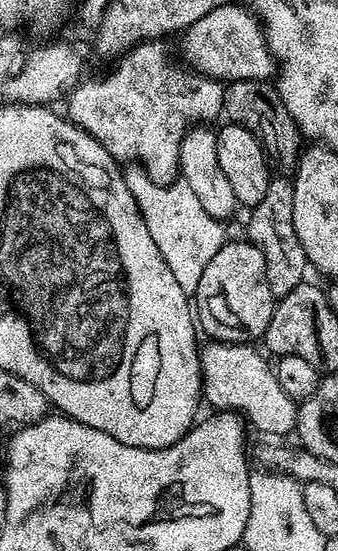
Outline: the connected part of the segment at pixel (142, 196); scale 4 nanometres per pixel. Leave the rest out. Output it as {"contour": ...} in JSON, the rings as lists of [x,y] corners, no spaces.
{"contour":[[[138,166],[128,167],[123,177],[129,186],[129,194],[133,194],[145,218],[145,226],[149,226],[149,234],[157,250],[161,250],[161,258],[165,258],[169,271],[173,273],[173,279],[180,284],[181,290],[194,294],[205,266],[209,266],[213,254],[217,254],[225,242],[224,225],[201,207],[197,194],[189,190],[182,178],[170,184],[158,184],[148,178],[146,170]]]}

